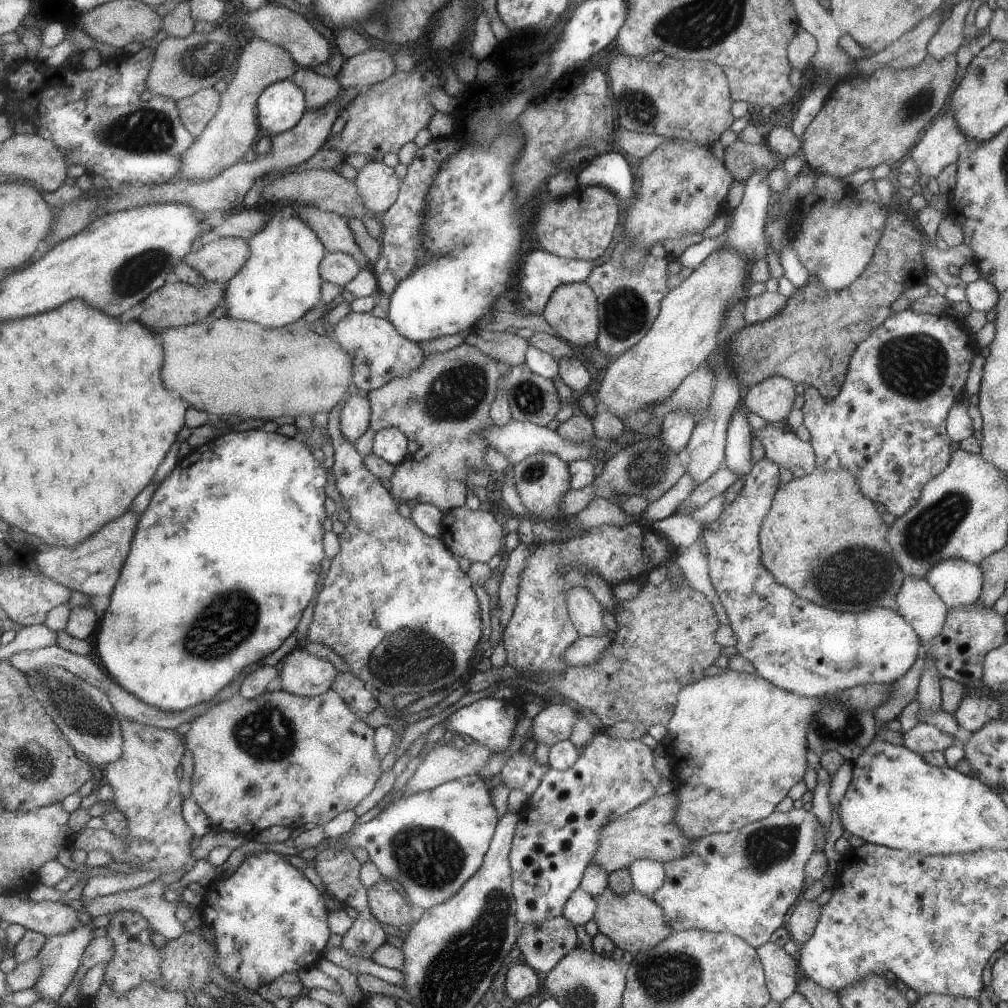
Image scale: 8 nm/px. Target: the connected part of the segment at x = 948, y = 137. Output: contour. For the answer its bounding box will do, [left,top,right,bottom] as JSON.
[912,116,966,178]

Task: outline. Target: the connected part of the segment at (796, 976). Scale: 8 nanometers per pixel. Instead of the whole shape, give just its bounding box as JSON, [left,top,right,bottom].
[758,941,801,1003]

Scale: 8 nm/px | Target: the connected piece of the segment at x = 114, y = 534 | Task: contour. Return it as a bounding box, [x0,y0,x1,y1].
[37,512,140,596]

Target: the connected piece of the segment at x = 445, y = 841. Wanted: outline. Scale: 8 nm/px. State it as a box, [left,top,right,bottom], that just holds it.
[327,775,499,912]

